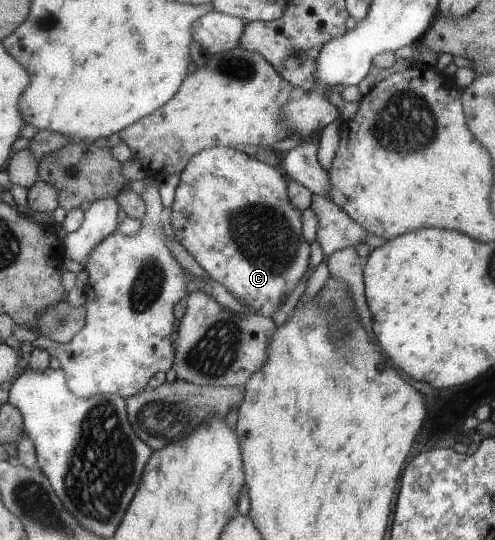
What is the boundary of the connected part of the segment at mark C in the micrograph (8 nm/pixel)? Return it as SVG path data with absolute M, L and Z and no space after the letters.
M213 147L197 154L180 174L170 209L175 237L199 267L261 316L270 317L277 312L281 301L295 289L307 271L311 251L304 237L304 211L293 207L291 195L287 195L287 179L275 167L237 148Z

